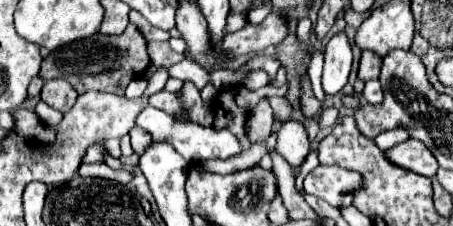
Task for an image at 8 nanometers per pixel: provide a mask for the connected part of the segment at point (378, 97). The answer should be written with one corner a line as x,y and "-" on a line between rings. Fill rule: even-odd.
370,80
370,82
364,86
362,96
364,96
370,104
380,104
380,102
382,102
382,88
380,88
380,82
378,82
378,80

